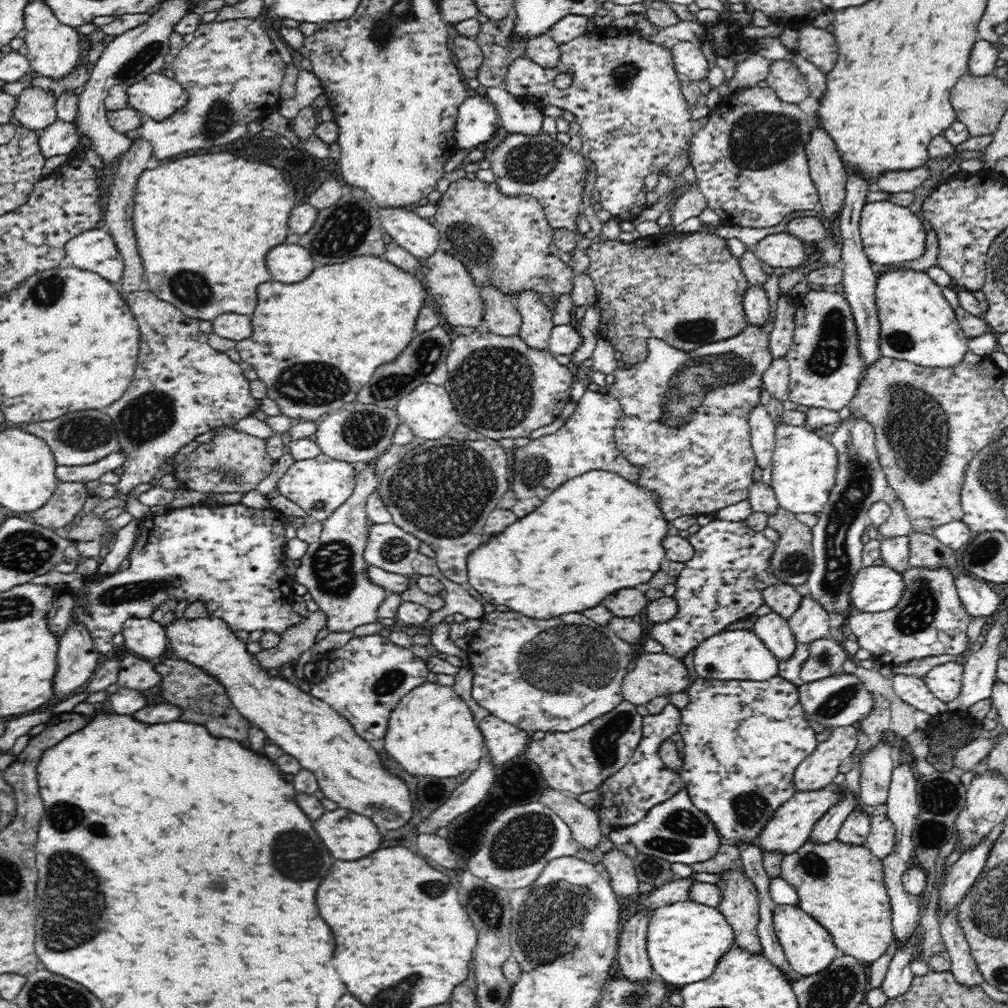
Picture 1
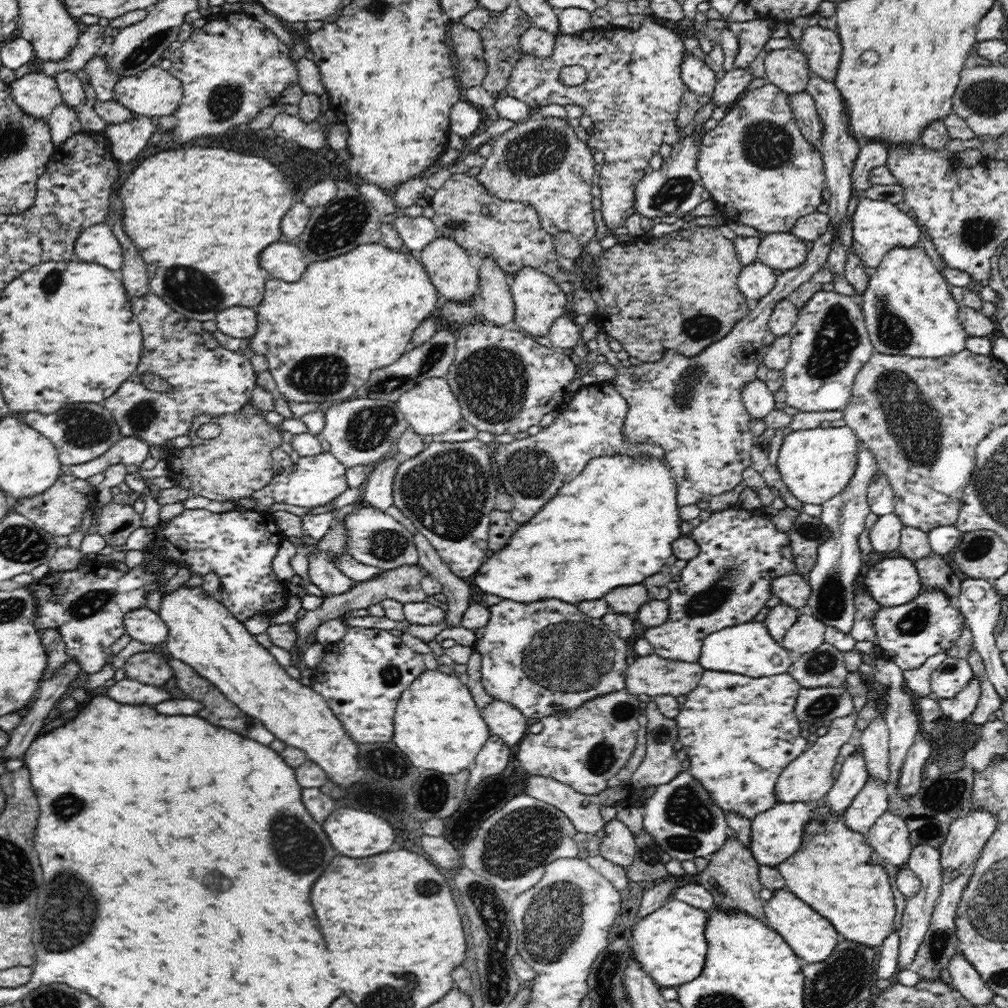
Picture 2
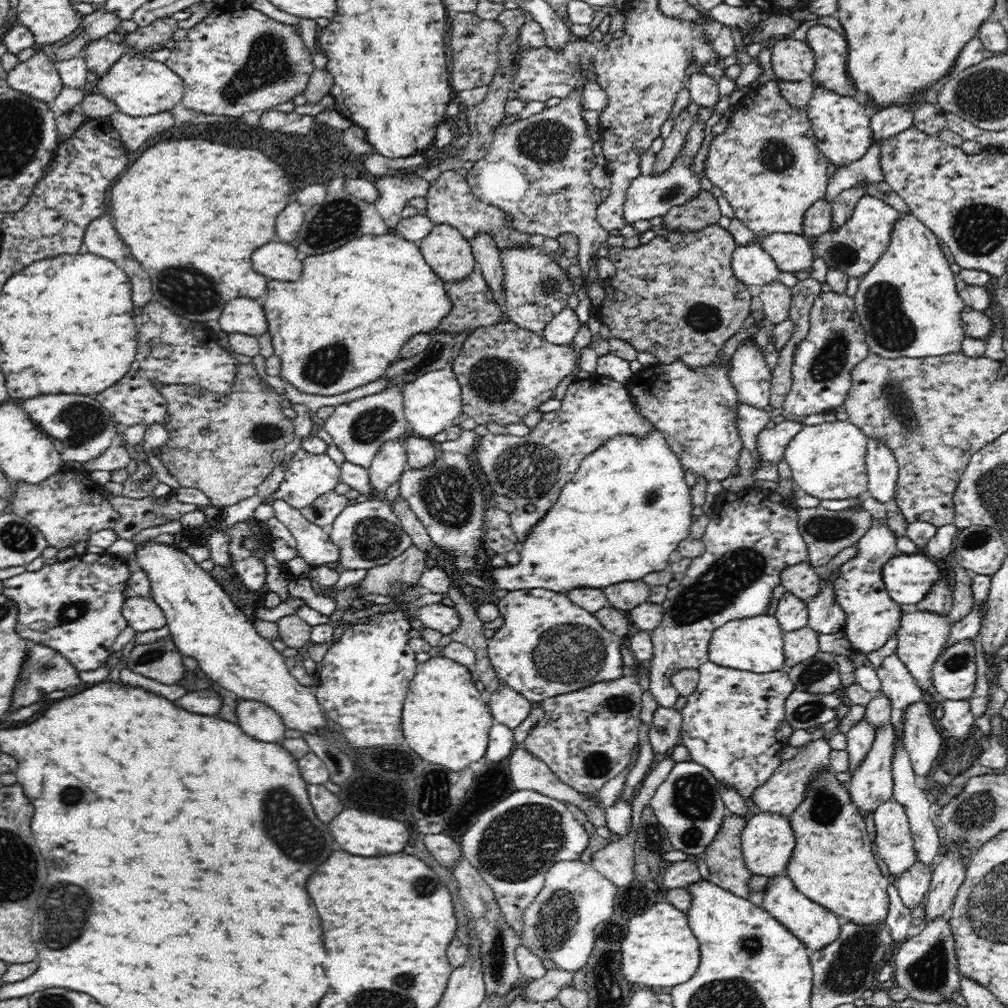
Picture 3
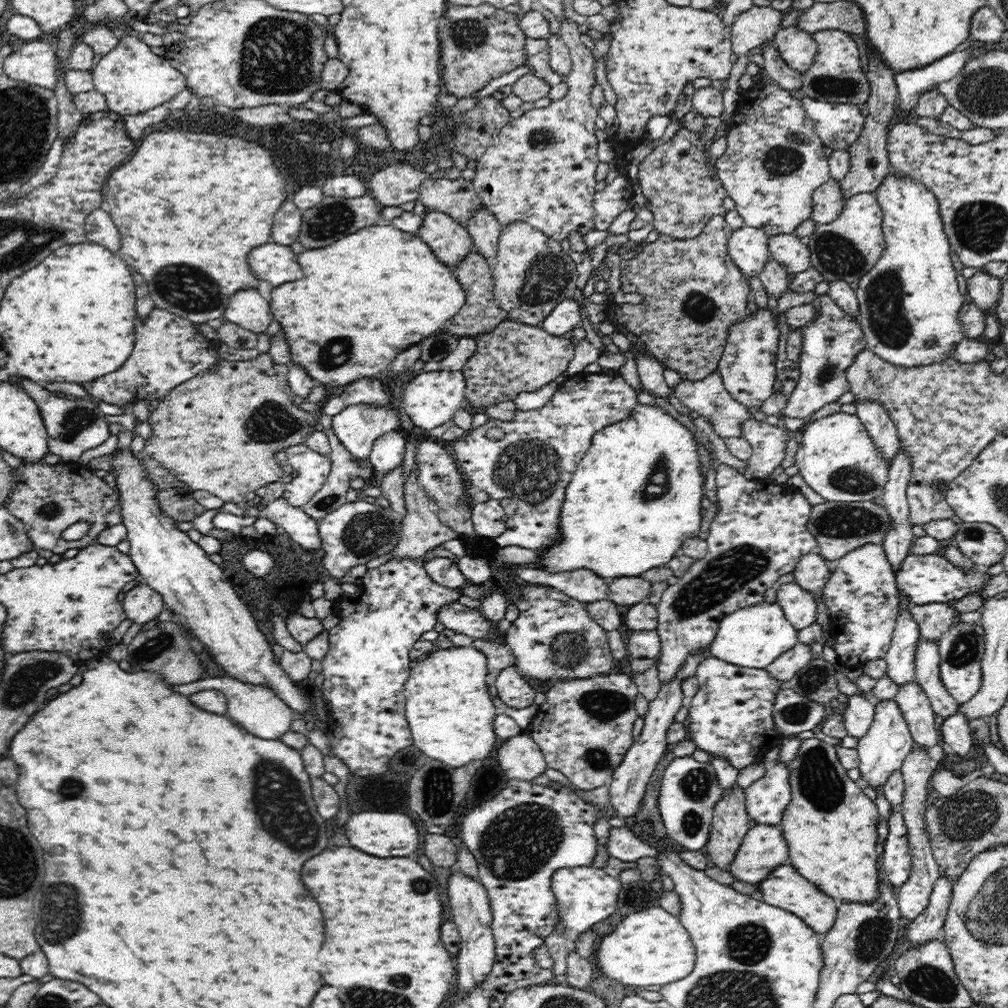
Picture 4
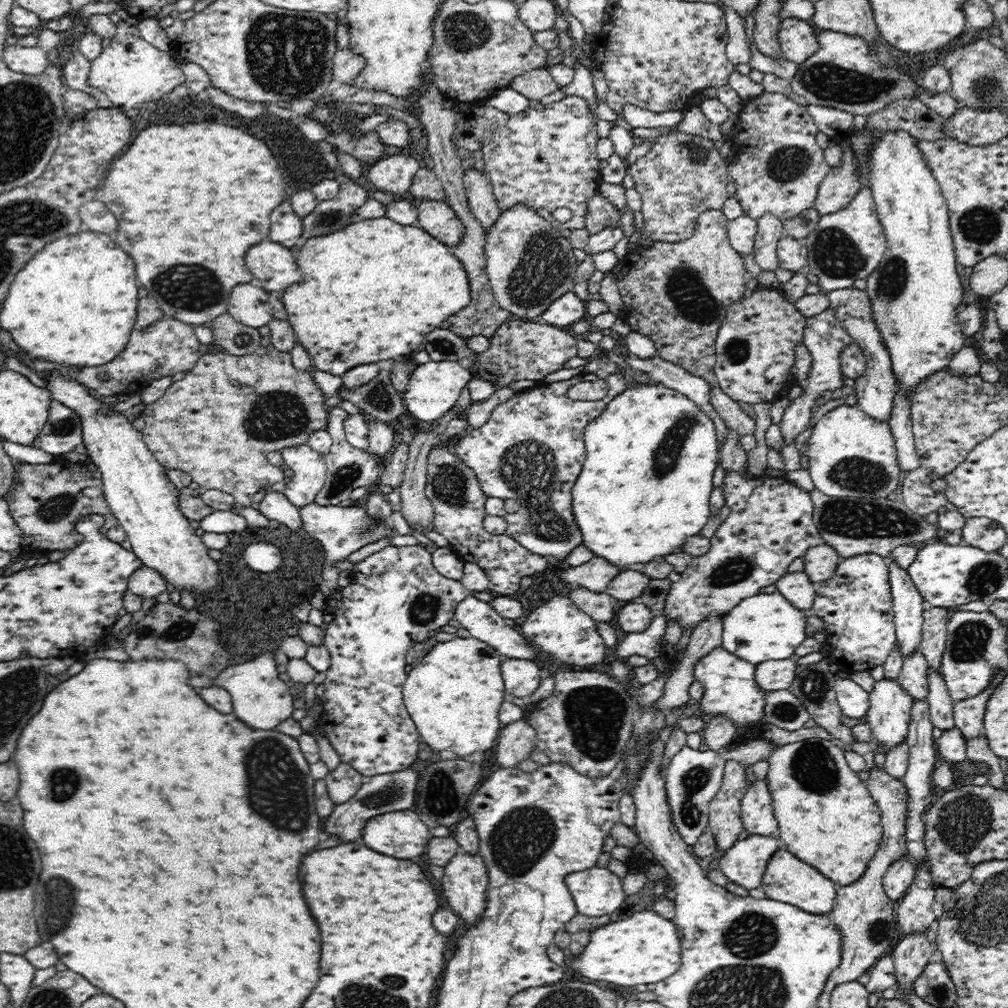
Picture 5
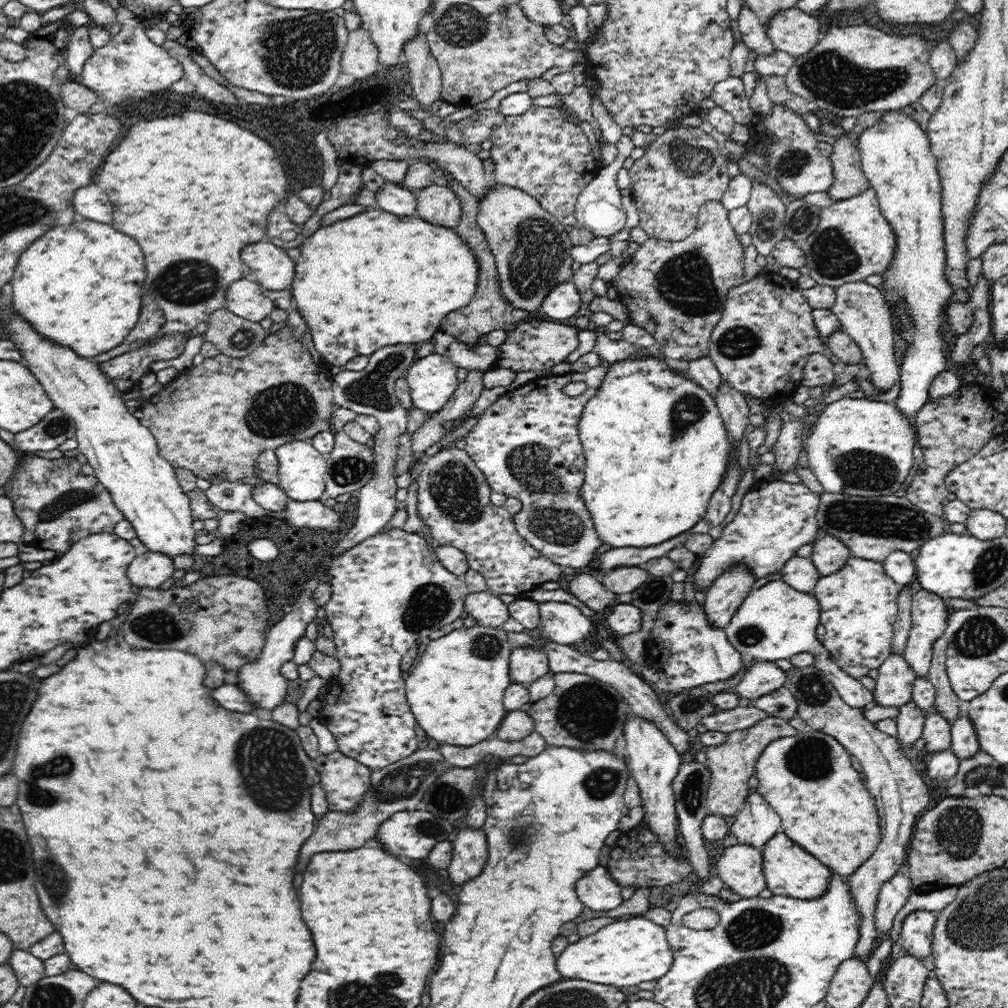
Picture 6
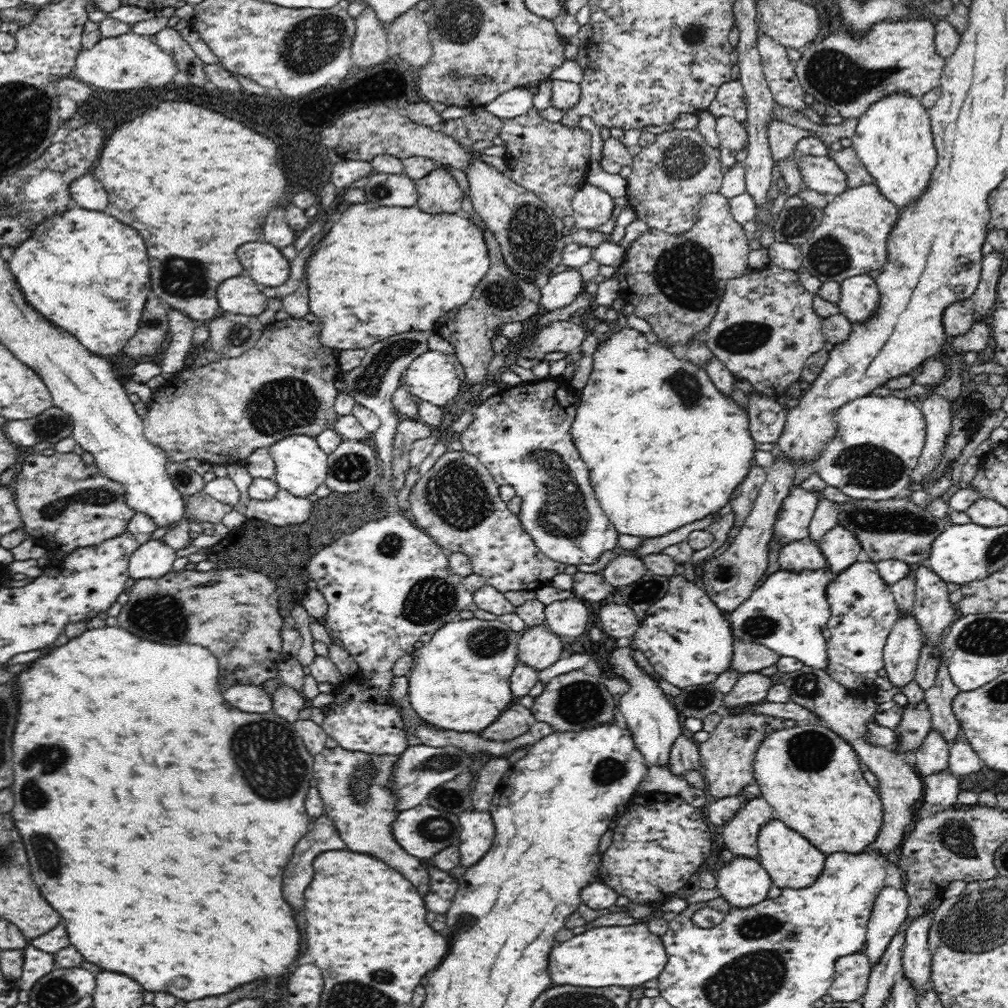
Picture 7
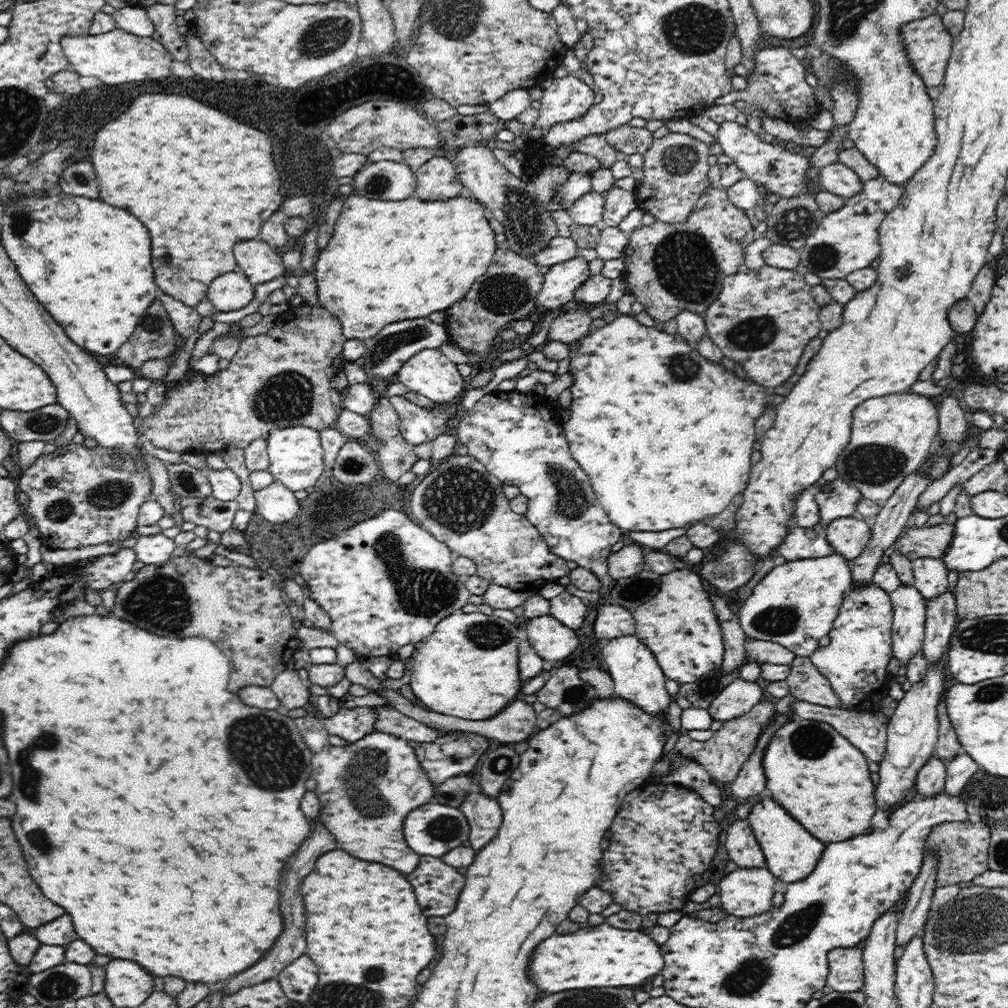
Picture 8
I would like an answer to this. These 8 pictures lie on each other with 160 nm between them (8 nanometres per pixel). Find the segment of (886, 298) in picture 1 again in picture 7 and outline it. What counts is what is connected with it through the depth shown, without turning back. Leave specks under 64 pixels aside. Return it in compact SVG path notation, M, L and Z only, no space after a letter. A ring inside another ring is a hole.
M894 94L894 96L888 96L888 98L880 100L868 112L859 116L851 140L851 146L855 148L866 171L873 177L880 193L884 195L885 199L892 202L894 208L898 209L899 214L923 197L937 166L937 150L934 146L932 129L930 129L929 112L921 104L920 99Z

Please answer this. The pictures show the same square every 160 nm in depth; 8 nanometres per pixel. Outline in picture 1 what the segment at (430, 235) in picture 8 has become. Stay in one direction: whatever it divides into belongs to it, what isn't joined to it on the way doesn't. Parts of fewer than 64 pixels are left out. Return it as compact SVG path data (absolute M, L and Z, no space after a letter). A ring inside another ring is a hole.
M359 256L348 262L316 268L304 282L282 284L264 282L258 286L258 306L250 316L252 334L236 341L234 357L255 370L264 382L266 397L274 400L280 415L295 422L320 421L332 411L356 402L358 391L366 386L384 362L392 362L412 340L414 324L426 303L420 277L400 270L384 257Z

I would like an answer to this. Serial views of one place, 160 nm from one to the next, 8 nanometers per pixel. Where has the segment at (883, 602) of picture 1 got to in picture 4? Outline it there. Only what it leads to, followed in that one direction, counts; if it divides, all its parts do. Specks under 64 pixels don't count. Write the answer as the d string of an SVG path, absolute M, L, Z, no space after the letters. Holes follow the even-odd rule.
M910 553L900 562L900 569L895 573L895 584L899 593L902 593L910 604L952 603L966 594L982 591L991 580L991 576L984 574L984 571L984 569L975 569L971 566L968 574L965 575L961 568L957 568L954 563L942 556Z

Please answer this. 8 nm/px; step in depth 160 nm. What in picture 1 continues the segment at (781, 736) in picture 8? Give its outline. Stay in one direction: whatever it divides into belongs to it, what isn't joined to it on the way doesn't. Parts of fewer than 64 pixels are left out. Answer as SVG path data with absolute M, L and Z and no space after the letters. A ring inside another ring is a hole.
M834 839L828 844L814 845L804 843L796 852L783 856L781 876L788 881L799 894L802 910L832 935L834 945L840 954L860 960L866 964L880 958L892 941L891 902L883 877L881 858L872 854L865 846L852 846Z

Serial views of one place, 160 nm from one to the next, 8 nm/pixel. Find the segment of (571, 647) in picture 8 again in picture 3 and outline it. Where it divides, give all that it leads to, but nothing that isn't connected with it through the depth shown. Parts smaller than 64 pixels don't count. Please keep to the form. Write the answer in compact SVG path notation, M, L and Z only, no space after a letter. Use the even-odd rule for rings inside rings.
M499 685L498 690L488 696L487 705L493 722L512 730L520 726L534 708L528 699L504 685Z

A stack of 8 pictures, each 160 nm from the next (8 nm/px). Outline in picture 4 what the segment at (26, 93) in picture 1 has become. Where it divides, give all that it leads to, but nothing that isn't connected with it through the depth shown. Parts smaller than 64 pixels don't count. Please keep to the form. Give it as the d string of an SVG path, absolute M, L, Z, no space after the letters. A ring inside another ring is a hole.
M30 41L4 60L3 70L10 79L54 92L59 76L56 59L54 48L50 44Z

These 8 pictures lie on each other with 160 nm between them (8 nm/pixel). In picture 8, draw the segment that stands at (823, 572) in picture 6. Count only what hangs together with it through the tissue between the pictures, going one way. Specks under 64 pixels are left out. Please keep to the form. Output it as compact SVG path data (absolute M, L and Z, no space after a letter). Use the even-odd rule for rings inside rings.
M840 518L825 529L827 542L832 546L833 553L846 561L860 557L871 540L870 528L862 518Z

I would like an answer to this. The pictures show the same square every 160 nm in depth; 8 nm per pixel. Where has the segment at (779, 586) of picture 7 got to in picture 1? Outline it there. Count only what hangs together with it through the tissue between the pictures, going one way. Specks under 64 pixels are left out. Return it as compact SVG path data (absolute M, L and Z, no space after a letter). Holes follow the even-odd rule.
M725 630L704 640L694 654L694 667L704 681L766 681L778 676L778 661L753 630ZM846 788L845 797L834 805L823 817L814 825L809 832L806 842L814 845L828 844L837 838L838 831L846 817L854 811L854 806L860 801L854 800L852 792Z

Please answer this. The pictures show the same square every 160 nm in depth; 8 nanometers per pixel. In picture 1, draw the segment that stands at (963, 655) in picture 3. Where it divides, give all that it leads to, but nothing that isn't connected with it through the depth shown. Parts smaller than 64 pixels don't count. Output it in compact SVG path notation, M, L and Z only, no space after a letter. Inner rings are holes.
M956 661L938 664L930 669L924 677L924 685L946 704L956 700L961 691L963 666Z

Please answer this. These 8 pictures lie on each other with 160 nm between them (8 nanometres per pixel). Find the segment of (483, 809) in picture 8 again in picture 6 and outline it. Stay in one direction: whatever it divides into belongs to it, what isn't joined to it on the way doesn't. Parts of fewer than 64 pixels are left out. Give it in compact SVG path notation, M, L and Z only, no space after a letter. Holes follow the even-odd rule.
M460 823L457 827L457 837L452 843L452 858L446 870L450 882L456 887L476 878L484 870L488 845L483 829L468 829Z

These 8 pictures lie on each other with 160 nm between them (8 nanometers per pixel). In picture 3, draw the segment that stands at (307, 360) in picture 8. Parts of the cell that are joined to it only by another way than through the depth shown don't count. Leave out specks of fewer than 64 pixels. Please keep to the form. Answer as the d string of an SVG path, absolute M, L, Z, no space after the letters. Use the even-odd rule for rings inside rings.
M240 364L232 392L221 397L198 385L154 385L166 398L169 414L165 428L169 432L169 441L158 448L157 455L178 484L201 490L211 500L211 506L218 508L233 506L244 498L256 496L258 486L275 465L272 452L283 449L294 438L294 427L292 421L282 413L280 396L258 377L254 364Z

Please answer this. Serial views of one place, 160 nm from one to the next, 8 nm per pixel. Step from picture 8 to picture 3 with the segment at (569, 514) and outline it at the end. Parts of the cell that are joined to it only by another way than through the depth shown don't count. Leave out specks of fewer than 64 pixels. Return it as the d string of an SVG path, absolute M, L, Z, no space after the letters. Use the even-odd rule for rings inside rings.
M592 374L583 380L576 380L567 389L565 398L561 400L561 407L554 412L543 413L541 422L525 436L502 435L488 433L478 438L475 448L476 466L486 483L490 495L500 494L512 498L516 510L509 514L512 529L516 533L518 542L522 543L532 528L552 509L562 487L567 485L578 470L580 461L599 449L607 440L618 435L632 435L632 437L647 437L655 428L648 421L636 413L632 397L628 395L625 383L608 377ZM534 505L534 512L527 512L523 507Z

